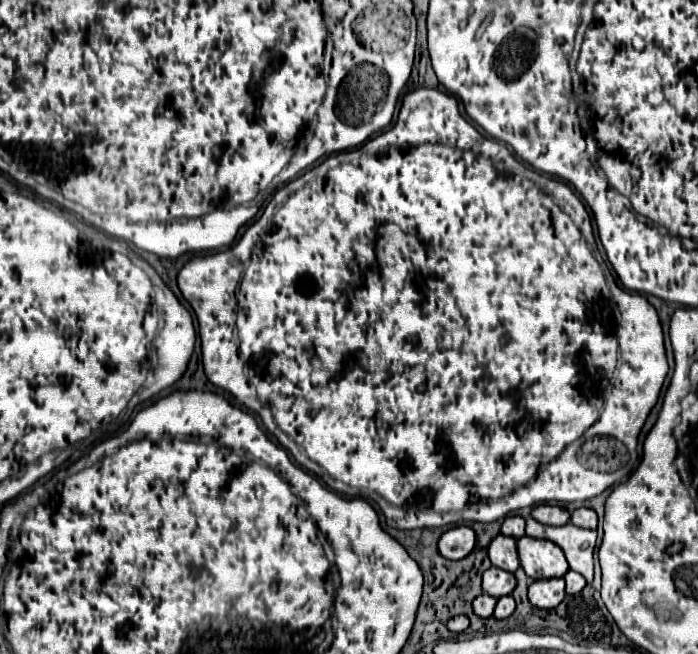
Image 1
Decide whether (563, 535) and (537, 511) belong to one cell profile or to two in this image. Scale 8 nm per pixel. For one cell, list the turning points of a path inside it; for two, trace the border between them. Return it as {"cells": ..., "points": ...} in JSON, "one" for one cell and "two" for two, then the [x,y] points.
{"cells":"two","points":[[531,517],[534,518],[534,520],[537,520],[540,524],[544,524],[544,526],[564,526],[564,524],[568,524],[568,522],[570,521]]}

